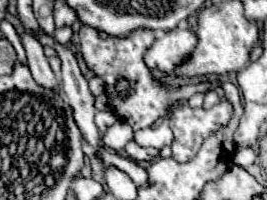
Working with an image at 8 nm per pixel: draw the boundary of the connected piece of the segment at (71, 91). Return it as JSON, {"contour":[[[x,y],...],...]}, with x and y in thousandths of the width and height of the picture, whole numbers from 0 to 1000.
{"contour":[[[142,140],[135,190],[150,200],[157,230],[195,230],[210,250],[210,270],[225,280],[225,300],[232,300],[232,450],[255,480],[262,530],[277,540],[277,600],[292,610],[307,680],[322,690],[330,720],[360,730],[375,700],[375,670],[352,620],[352,560],[360,560],[352,480],[330,440],[315,370],[300,360],[300,330],[292,330],[277,260],[255,230],[210,210],[202,180],[180,180],[157,140]]]}

